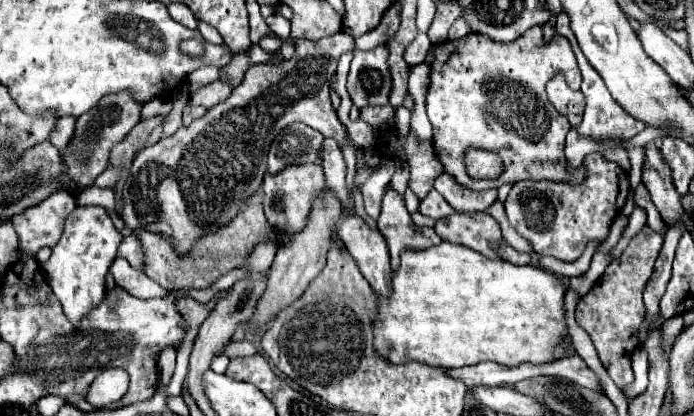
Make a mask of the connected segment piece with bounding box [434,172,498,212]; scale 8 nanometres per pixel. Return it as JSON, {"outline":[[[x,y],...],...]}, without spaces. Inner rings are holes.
{"outline":[[[446,172],[440,174],[434,182],[434,190],[438,190],[444,200],[456,210],[456,212],[484,212],[488,210],[496,198],[498,192],[496,190],[486,190],[486,192],[474,192],[468,190],[460,184],[454,182],[452,176],[448,176]]]}

